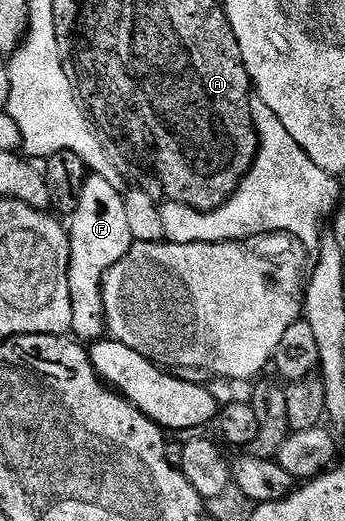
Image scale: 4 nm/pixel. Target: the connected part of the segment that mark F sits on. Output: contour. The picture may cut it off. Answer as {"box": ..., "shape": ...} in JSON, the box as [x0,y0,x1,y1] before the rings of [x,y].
{"box":[68,173,135,344],"shape":[[[91,173],[84,184],[84,192],[68,222],[70,235],[70,267],[68,288],[72,292],[72,324],[75,339],[93,344],[107,333],[106,313],[102,299],[102,281],[107,270],[122,262],[135,244],[128,224],[124,194],[116,191],[104,177]]]}

